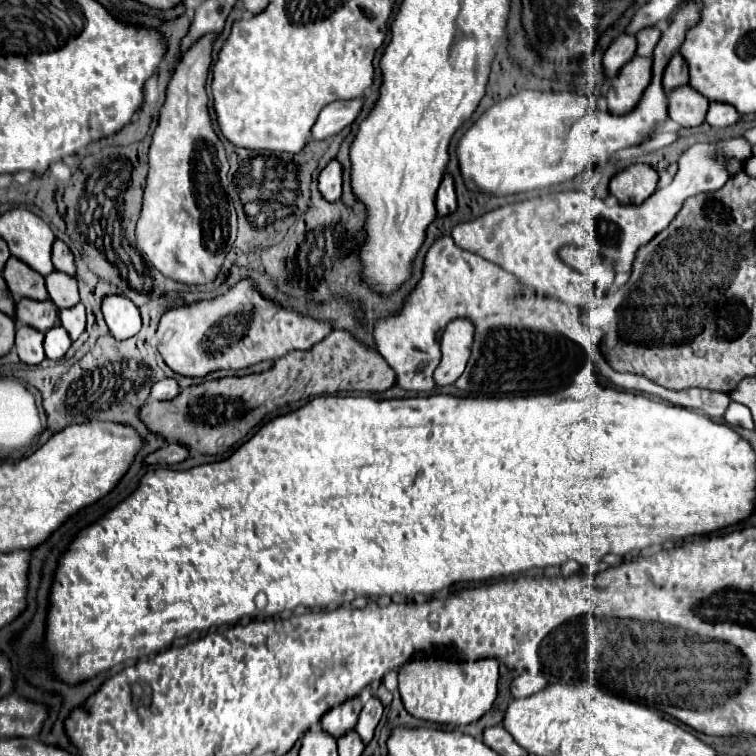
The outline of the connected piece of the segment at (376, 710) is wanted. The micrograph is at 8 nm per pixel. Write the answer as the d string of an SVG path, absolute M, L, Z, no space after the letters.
M371 697L371 699L363 705L363 711L361 711L359 721L357 721L357 727L355 727L355 731L361 735L363 743L369 743L369 741L371 741L373 731L375 731L377 723L379 723L381 715L383 715L383 705L381 705L381 701L379 701L377 697Z

